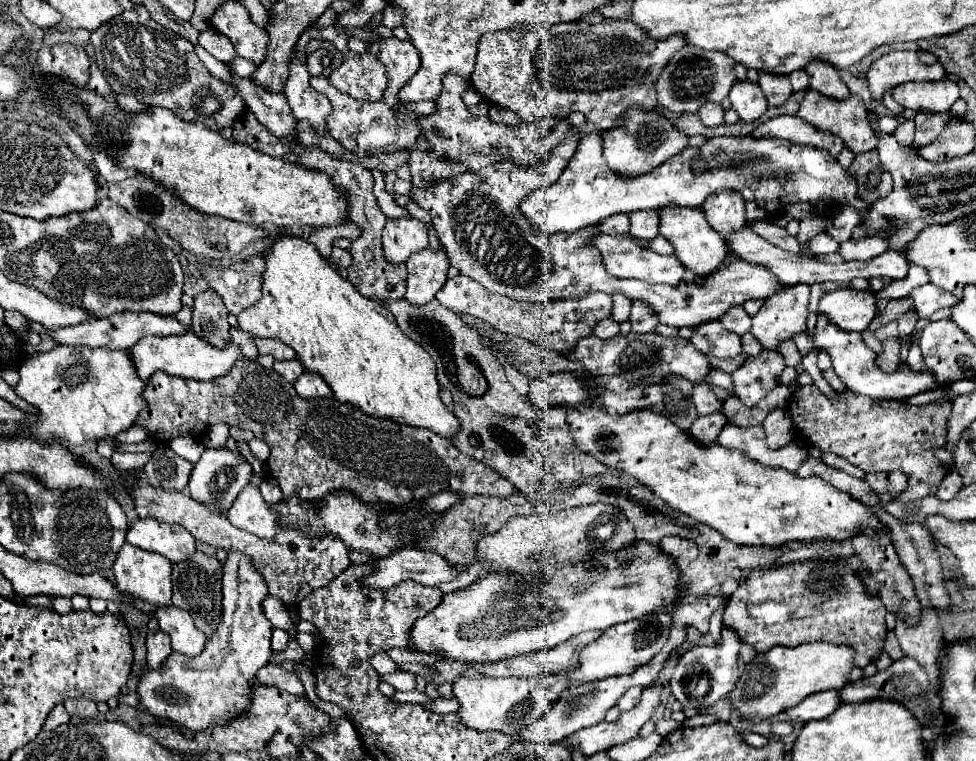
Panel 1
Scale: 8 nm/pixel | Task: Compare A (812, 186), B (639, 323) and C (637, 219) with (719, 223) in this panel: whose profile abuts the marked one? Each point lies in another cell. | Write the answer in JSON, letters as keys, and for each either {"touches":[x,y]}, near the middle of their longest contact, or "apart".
{"A":{"touches":[725,189]},"B":"apart","C":"apart"}

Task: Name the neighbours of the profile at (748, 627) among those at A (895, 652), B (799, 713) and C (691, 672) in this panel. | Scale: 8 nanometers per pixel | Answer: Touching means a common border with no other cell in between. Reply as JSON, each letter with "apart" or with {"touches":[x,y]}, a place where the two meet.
{"A":{"touches":[885,640]},"B":"apart","C":{"touches":[735,633]}}

